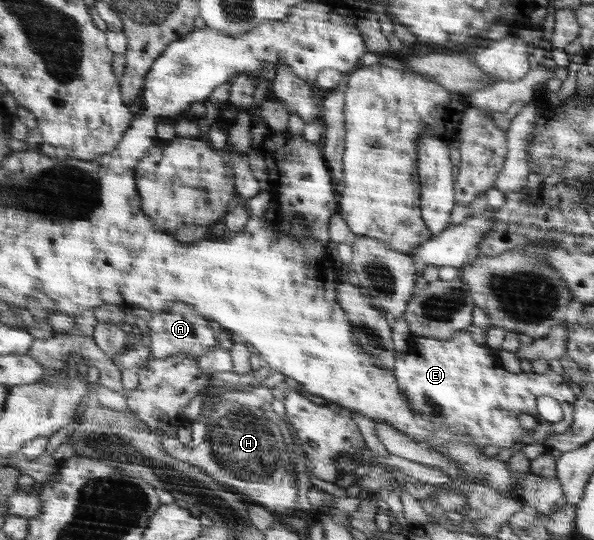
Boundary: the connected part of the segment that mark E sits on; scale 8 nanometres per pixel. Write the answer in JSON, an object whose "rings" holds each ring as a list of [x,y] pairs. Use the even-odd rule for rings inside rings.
{"rings":[[[465,330],[454,334],[451,340],[413,337],[407,351],[395,357],[394,375],[400,395],[406,396],[412,413],[424,417],[438,429],[450,429],[458,437],[470,437],[481,449],[496,445],[501,450],[512,448],[515,443],[525,443],[526,449],[535,451],[548,437],[570,430],[576,401],[570,385],[551,368],[542,374],[534,371],[506,373],[500,365],[498,352],[480,346]],[[544,395],[560,403],[563,419],[557,423],[542,420],[533,433],[522,431],[518,416],[522,413],[537,416],[536,401]]]}

